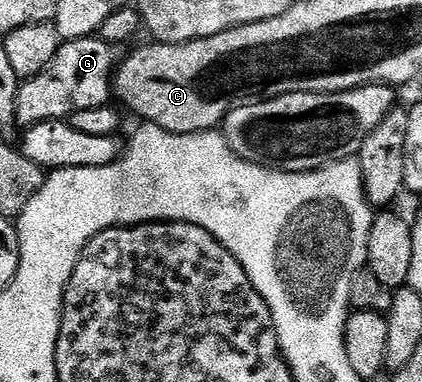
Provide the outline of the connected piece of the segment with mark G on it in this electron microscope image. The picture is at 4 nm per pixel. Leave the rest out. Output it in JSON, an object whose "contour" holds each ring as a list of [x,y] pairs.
{"contour":[[[98,37],[69,39],[61,42],[59,49],[50,61],[50,65],[46,69],[42,69],[42,73],[21,82],[16,94],[17,124],[21,128],[27,129],[39,123],[67,120],[74,113],[82,113],[86,109],[109,106],[114,95],[114,72],[122,59],[120,51],[121,48],[117,44],[107,43]]]}

